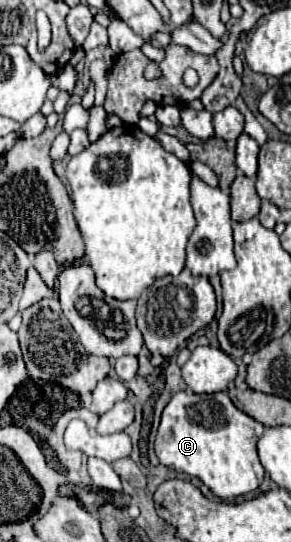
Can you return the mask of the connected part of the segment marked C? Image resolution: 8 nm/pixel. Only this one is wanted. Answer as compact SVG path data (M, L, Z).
M183 390L163 410L155 454L163 466L199 478L217 498L229 502L257 490L265 478L265 468L257 456L257 440L263 430L265 426L241 412L227 392L195 394Z

